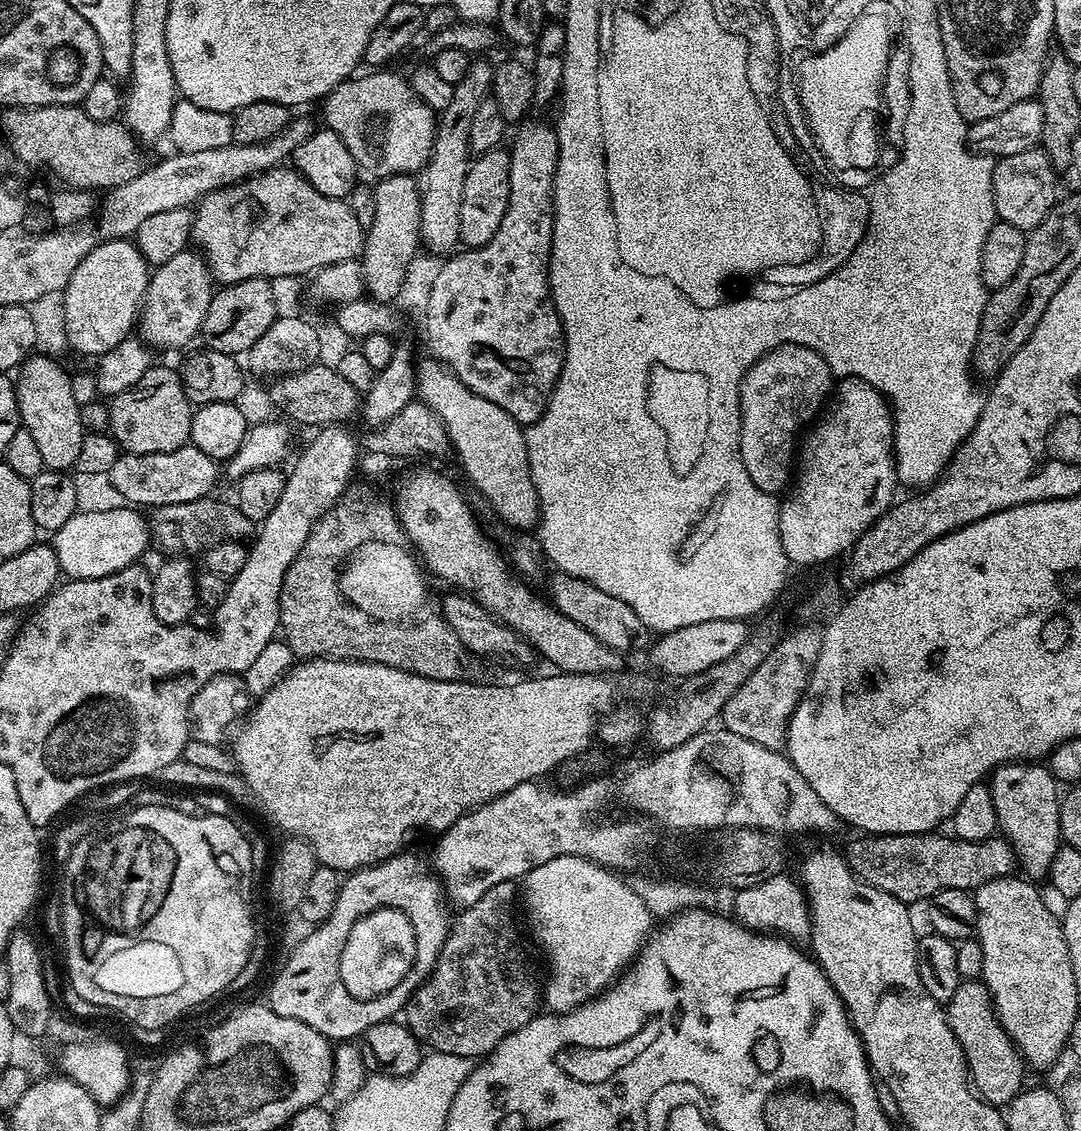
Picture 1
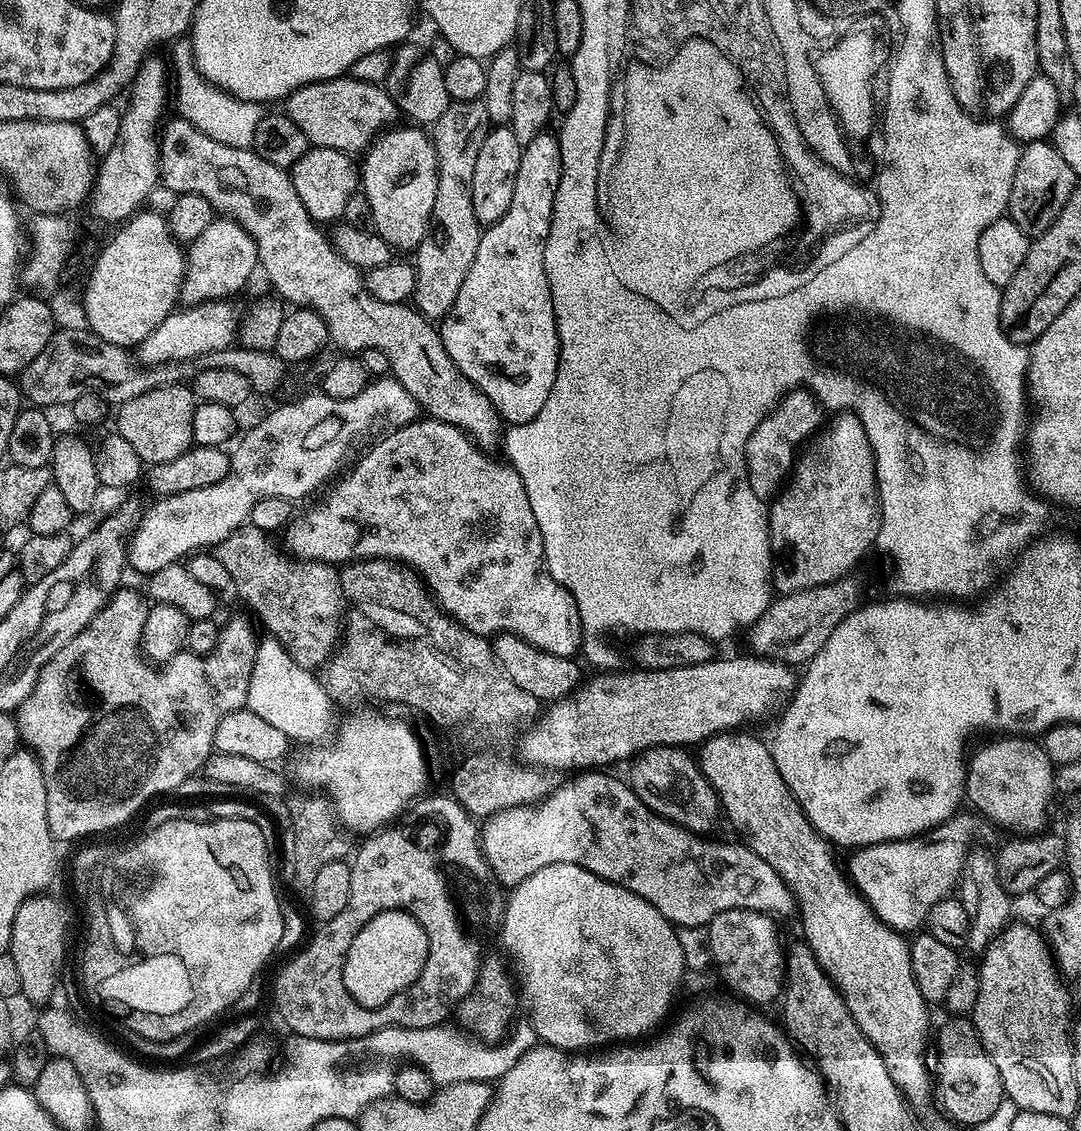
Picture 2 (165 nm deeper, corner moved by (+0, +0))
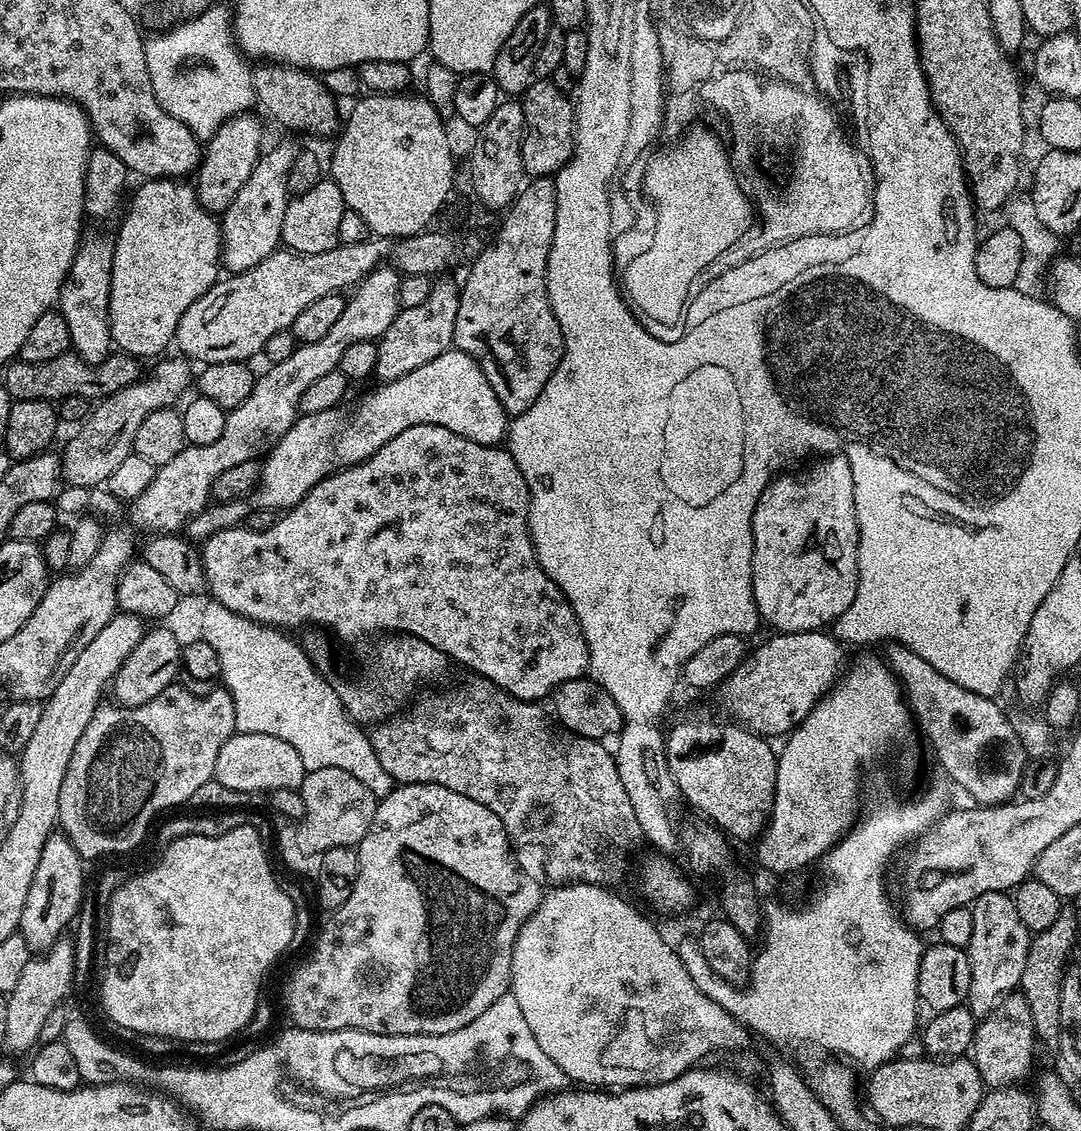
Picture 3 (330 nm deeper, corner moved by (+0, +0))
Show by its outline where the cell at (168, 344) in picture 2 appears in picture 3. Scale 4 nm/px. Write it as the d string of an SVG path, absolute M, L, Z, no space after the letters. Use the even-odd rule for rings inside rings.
M372 234L366 241L349 245L339 243L334 250L326 250L317 256L302 256L291 250L272 252L250 270L229 275L229 280L217 279L212 288L202 294L202 298L195 300L178 322L175 347L180 347L179 351L188 360L200 366L214 362L251 361L251 356L260 356L265 351L274 334L291 329L294 318L298 318L298 314L302 314L310 302L318 302L318 298L331 292L343 293L343 288L351 289L359 285L374 269L381 267L382 262L389 259L392 245L393 241L389 237Z

